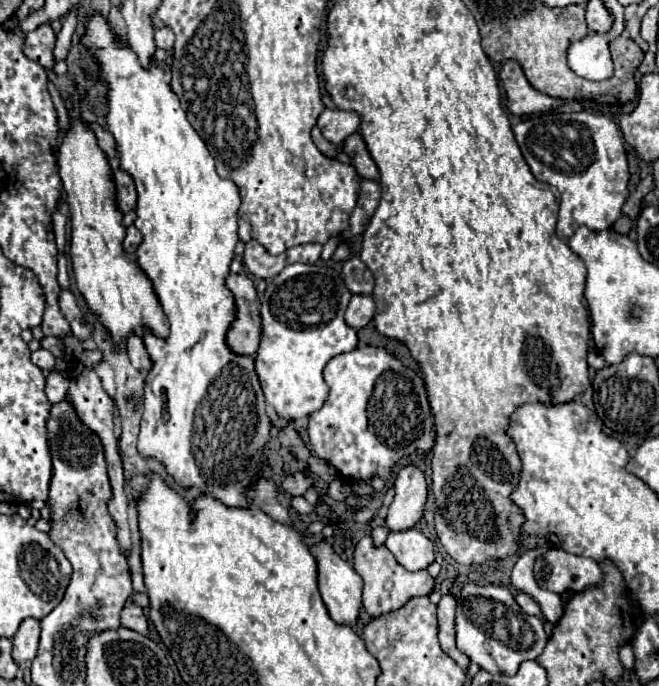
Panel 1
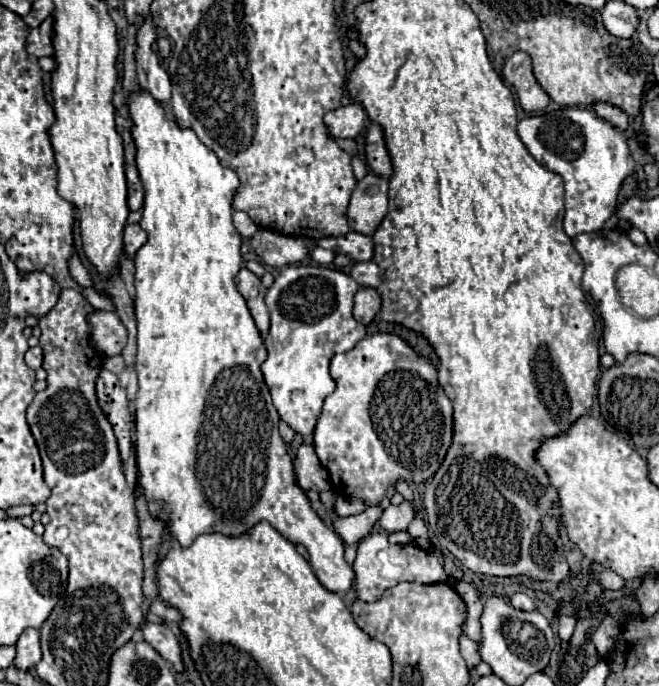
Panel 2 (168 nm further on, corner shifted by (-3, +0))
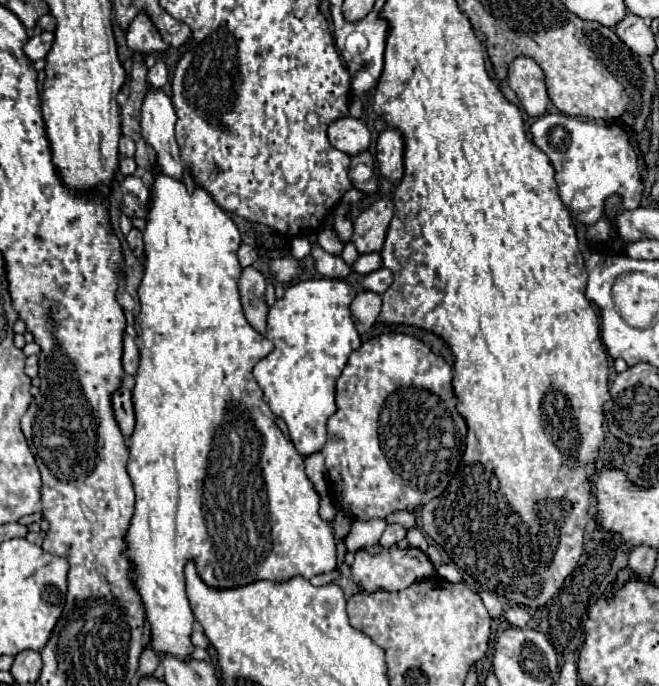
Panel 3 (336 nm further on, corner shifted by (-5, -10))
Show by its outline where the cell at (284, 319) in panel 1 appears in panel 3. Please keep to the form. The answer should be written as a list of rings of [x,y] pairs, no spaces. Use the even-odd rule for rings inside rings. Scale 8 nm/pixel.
[[[303,280],[289,286],[285,296],[269,310],[265,336],[275,348],[253,368],[253,376],[257,374],[255,380],[263,388],[273,414],[287,424],[291,440],[301,456],[309,456],[323,448],[327,440],[325,424],[337,410],[335,380],[351,352],[361,346],[349,308],[353,296],[357,296],[357,292],[345,280]]]

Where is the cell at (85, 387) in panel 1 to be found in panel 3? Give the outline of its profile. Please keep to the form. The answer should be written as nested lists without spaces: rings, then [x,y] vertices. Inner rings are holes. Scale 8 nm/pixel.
[[[119,388],[117,392],[113,392],[113,414],[115,414],[115,420],[123,432],[125,438],[131,436],[133,428],[135,428],[135,414],[133,414],[133,402],[131,402],[131,390],[127,388]]]

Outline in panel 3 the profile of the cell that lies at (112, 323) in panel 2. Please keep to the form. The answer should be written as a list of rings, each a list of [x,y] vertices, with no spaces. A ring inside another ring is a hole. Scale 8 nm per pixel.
[[[125,334],[123,336],[123,370],[127,374],[135,374],[137,364],[139,364],[139,350],[135,346],[135,340],[129,334]]]

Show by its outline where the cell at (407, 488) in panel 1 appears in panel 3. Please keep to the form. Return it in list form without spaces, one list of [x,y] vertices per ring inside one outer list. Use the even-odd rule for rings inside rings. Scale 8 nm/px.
[[[387,524],[387,528],[385,528],[385,532],[383,532],[379,544],[385,546],[385,548],[395,546],[399,540],[405,538],[405,532],[407,532],[407,530],[405,530],[401,524]]]

